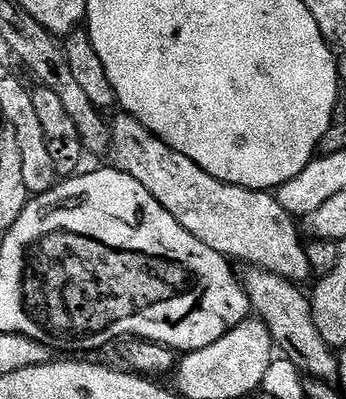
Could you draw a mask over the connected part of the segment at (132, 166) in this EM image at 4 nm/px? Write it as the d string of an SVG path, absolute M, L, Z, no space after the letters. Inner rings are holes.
M120 114L116 121L114 119L111 121L110 148L111 151L112 148L116 151L116 156L120 159L119 167L138 182L142 182L142 186L146 186L146 190L154 194L156 201L167 212L174 214L176 221L186 230L190 230L190 234L194 234L198 242L206 242L210 250L218 250L218 254L227 256L229 261L240 260L241 265L252 264L256 268L268 270L270 274L278 274L293 282L313 279L314 273L308 261L308 249L305 241L300 241L301 229L291 214L276 201L271 191L259 192L253 188L234 186L206 174L202 166L190 162L186 154L178 154L170 146L166 146L166 142L162 142L153 132L146 130L142 122L127 114Z

